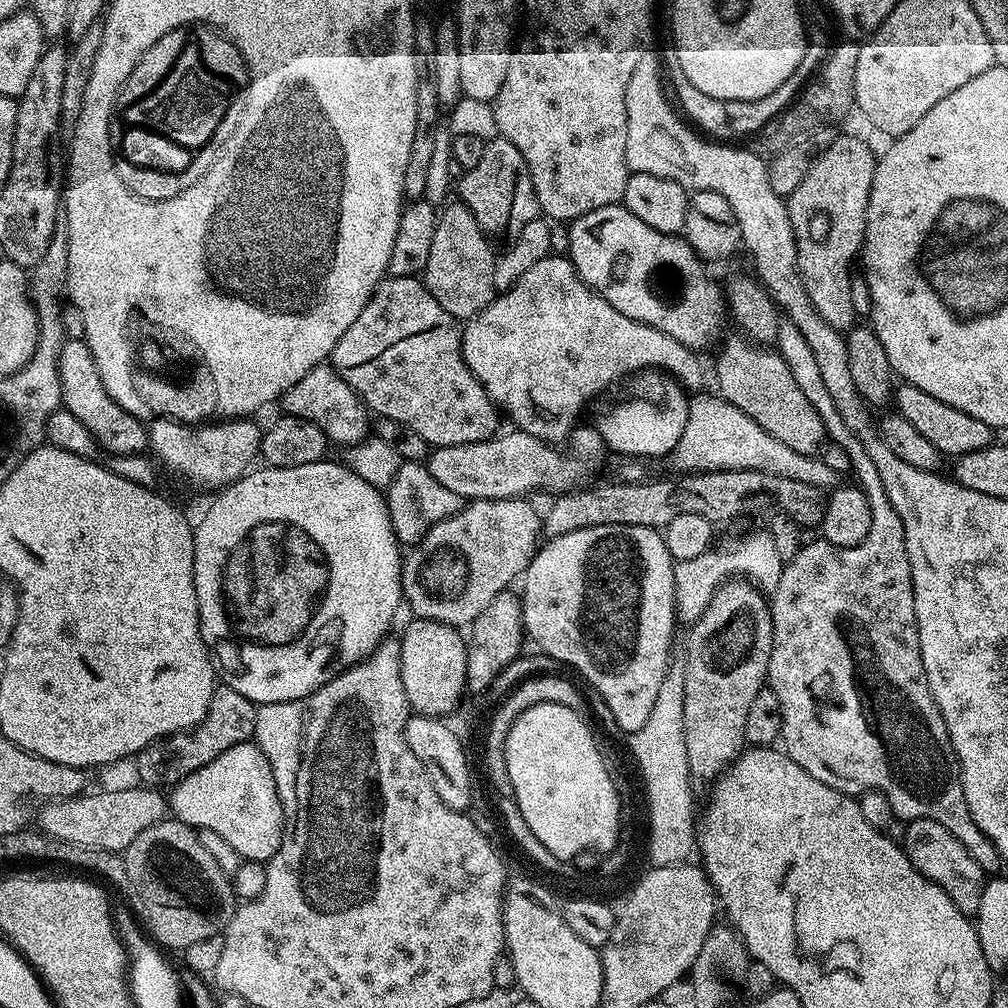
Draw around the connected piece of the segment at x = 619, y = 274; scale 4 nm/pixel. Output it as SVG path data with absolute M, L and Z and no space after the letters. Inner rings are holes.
M623 203L602 206L602 210L590 210L590 214L571 221L568 233L570 250L567 257L576 267L576 273L589 288L606 298L610 306L622 310L622 314L634 318L636 322L654 326L654 330L662 330L662 334L670 334L670 338L693 350L708 348L721 339L720 327L724 324L724 316L726 320L725 293L721 285L719 288L708 277L704 269L707 267L687 240L679 235L668 236L665 232L654 230L654 226L646 226L646 222L642 222L642 218L634 218Z

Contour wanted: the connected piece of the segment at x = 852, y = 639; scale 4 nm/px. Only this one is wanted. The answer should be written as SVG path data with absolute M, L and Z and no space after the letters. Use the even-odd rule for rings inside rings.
M787 322L781 323L774 348L775 351L780 353L780 357L786 362L786 366L790 366L790 375L794 377L794 382L798 382L798 390L802 390L802 394L806 394L810 406L814 406L814 410L818 410L818 418L822 418L822 426L827 439L846 450L847 457L850 458L852 463L851 475L856 475L855 483L868 495L868 501L870 502L870 530L866 534L866 538L862 538L862 542L858 542L858 546L839 548L823 538L817 538L813 544L805 543L797 550L792 560L785 563L782 578L778 578L778 586L770 594L772 649L770 650L770 666L768 667L766 684L767 687L774 690L774 694L778 694L778 706L782 706L780 740L782 741L783 751L788 753L791 760L798 762L798 766L802 766L802 770L806 770L806 774L810 774L810 778L818 778L818 782L822 782L842 794L853 798L858 798L864 792L886 794L886 802L890 802L893 817L905 821L930 818L934 822L942 822L942 826L946 826L946 830L950 830L950 834L954 834L954 838L958 838L958 842L962 842L962 846L966 846L966 850L970 850L970 858L974 858L974 862L978 862L978 866L984 873L999 873L1002 865L998 850L992 840L986 834L982 834L982 830L978 830L974 818L970 818L970 810L966 806L966 798L962 790L960 763L956 761L956 755L950 742L950 734L946 730L946 722L942 722L942 714L934 702L926 678L926 670L922 666L922 650L918 642L918 618L914 614L914 586L910 574L910 558L906 554L906 530L902 526L902 518L898 518L898 510L894 510L894 506L886 494L886 486L882 486L882 477L878 475L878 469L875 468L870 454L866 454L866 446L862 446L862 442L853 434L850 426L846 426L842 414L838 414L838 406L834 406L834 398L830 398L829 392L826 391L826 381L822 379L822 373L818 362L814 359L814 353L810 351L810 345L806 343L806 338L802 338L798 326Z

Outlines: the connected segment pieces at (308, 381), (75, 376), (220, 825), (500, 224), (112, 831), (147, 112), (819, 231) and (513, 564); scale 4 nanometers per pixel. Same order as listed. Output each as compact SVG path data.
M325 362L314 366L314 370L306 374L306 378L298 378L298 382L294 382L294 386L290 386L290 390L284 392L283 404L283 411L287 415L301 416L314 422L314 426L318 426L318 430L326 433L333 445L349 446L369 439L369 407L360 399L359 394L336 373L331 363Z
M65 339L60 355L60 385L62 386L62 404L74 418L78 418L90 434L94 434L105 453L114 456L126 454L144 454L149 451L148 430L145 421L134 414L127 413L106 390L94 362L94 354L87 340Z
M254 742L230 746L226 754L218 754L214 762L206 762L202 770L179 780L170 792L170 812L191 828L215 830L244 860L266 862L284 841L284 803L274 782L274 770Z
M503 138L487 141L478 166L464 172L461 177L459 203L466 205L470 214L474 214L478 226L489 238L517 236L526 222L541 215L528 163L522 154L518 154L518 146L514 146L514 142Z
M147 786L116 788L113 792L92 792L72 796L69 800L49 800L40 812L39 831L74 846L99 852L123 853L124 849L150 826L166 816L166 796L163 791Z
M189 44L179 54L166 78L145 98L127 108L125 123L131 127L152 128L189 150L200 148L213 136L218 123L229 111L230 90L223 80L221 75L205 66L199 48Z
M840 136L829 139L823 145L822 151L815 160L812 161L810 170L806 174L806 178L802 178L802 183L798 186L798 190L794 190L794 194L786 197L788 205L788 213L790 214L790 226L794 230L794 238L796 239L796 257L798 258L798 270L802 282L806 286L806 294L810 294L810 302L814 302L814 310L818 310L818 314L822 314L822 318L826 318L826 322L830 322L830 326L837 328L839 332L847 333L848 329L857 323L858 317L852 311L850 306L850 282L854 275L852 263L857 263L858 257L861 255L864 247L864 231L866 230L866 208L870 202L870 188L874 182L874 170L876 169L877 153L872 153L872 148L864 140L859 140L856 136Z
M524 498L515 500L474 500L465 503L458 514L438 522L417 544L411 545L412 552L403 557L400 581L404 587L403 599L413 617L433 620L453 626L471 626L494 602L498 593L505 591L512 576L519 577L528 569L528 563L536 554L542 540L542 516Z

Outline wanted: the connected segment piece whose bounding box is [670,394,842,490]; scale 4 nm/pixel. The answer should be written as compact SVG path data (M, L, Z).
M696 394L689 399L686 428L670 455L670 461L676 467L673 469L677 473L758 470L778 478L794 478L794 482L806 482L806 486L821 490L841 487L842 475L833 467L826 466L819 455L798 454L798 450L790 450L790 446L778 442L778 438L770 438L770 434L766 434L766 430L762 430L762 426L758 426L750 414L742 414L738 406L723 396L700 395L704 394Z

